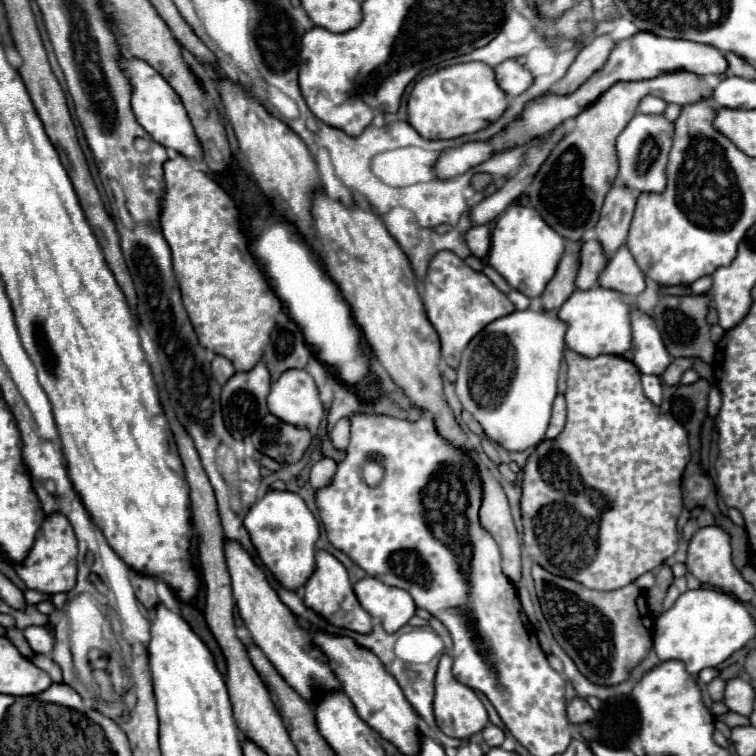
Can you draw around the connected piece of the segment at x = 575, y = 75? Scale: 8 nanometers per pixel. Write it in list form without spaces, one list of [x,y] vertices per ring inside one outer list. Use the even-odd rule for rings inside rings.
[[[597,36],[591,40],[591,44],[587,44],[575,58],[575,62],[571,64],[571,68],[567,70],[567,74],[559,80],[559,86],[553,94],[557,96],[567,96],[571,92],[575,92],[593,72],[597,72],[605,62],[607,56],[613,48],[613,40],[609,36]]]

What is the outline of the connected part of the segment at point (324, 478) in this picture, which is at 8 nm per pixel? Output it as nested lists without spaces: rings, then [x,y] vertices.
[[[321,458],[319,462],[313,464],[311,468],[311,474],[309,474],[309,484],[317,490],[317,488],[323,488],[331,482],[333,474],[335,474],[335,468],[337,468],[337,462],[333,458]]]

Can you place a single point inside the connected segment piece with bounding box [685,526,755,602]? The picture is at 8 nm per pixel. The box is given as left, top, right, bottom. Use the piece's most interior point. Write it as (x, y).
(709, 556)

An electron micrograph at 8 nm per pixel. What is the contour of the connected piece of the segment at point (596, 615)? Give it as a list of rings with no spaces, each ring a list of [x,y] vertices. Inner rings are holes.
[[[533,564],[533,580],[541,610],[559,646],[575,660],[577,668],[595,684],[613,686],[629,676],[629,670],[647,654],[653,640],[653,616],[649,612],[649,624],[643,624],[647,616],[647,604],[643,592],[629,584],[613,592],[589,590],[583,584],[555,576]]]

